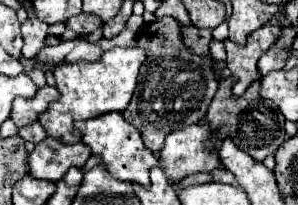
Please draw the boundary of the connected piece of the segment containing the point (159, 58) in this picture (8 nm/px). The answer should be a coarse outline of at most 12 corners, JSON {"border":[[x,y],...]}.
{"border":[[174,18],[144,24],[146,50],[124,118],[158,152],[218,90]]}

